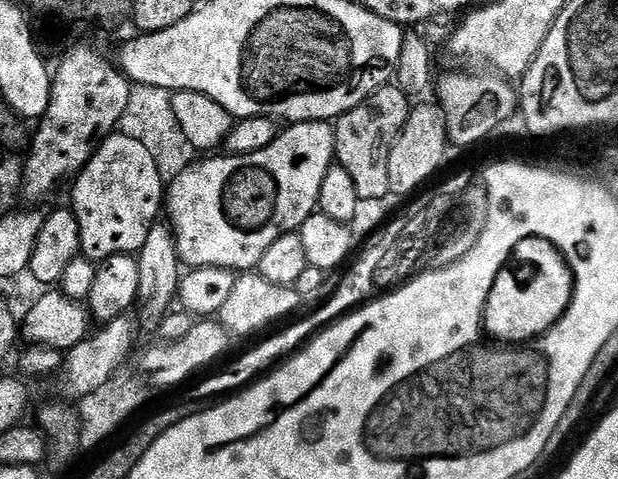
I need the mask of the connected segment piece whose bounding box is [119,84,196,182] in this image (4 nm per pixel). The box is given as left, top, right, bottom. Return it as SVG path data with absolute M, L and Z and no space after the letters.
M135 84L130 92L126 110L120 119L121 135L134 138L142 143L154 157L159 174L165 182L170 182L191 167L196 158L196 151L178 126L178 118L174 115L172 95L162 87L142 86Z

